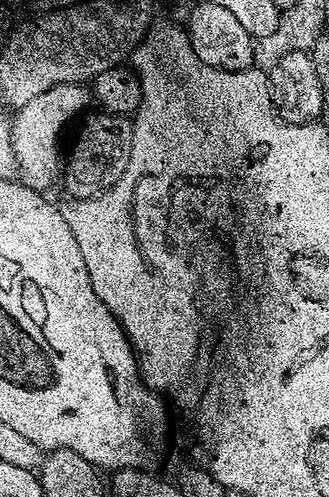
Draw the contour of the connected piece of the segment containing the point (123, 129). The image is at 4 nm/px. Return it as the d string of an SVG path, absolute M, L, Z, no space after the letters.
M99 114L83 116L85 119L80 127L80 136L77 137L72 152L67 152L63 164L62 186L69 191L72 199L93 199L95 195L104 194L120 181L130 161L132 119L127 115Z

